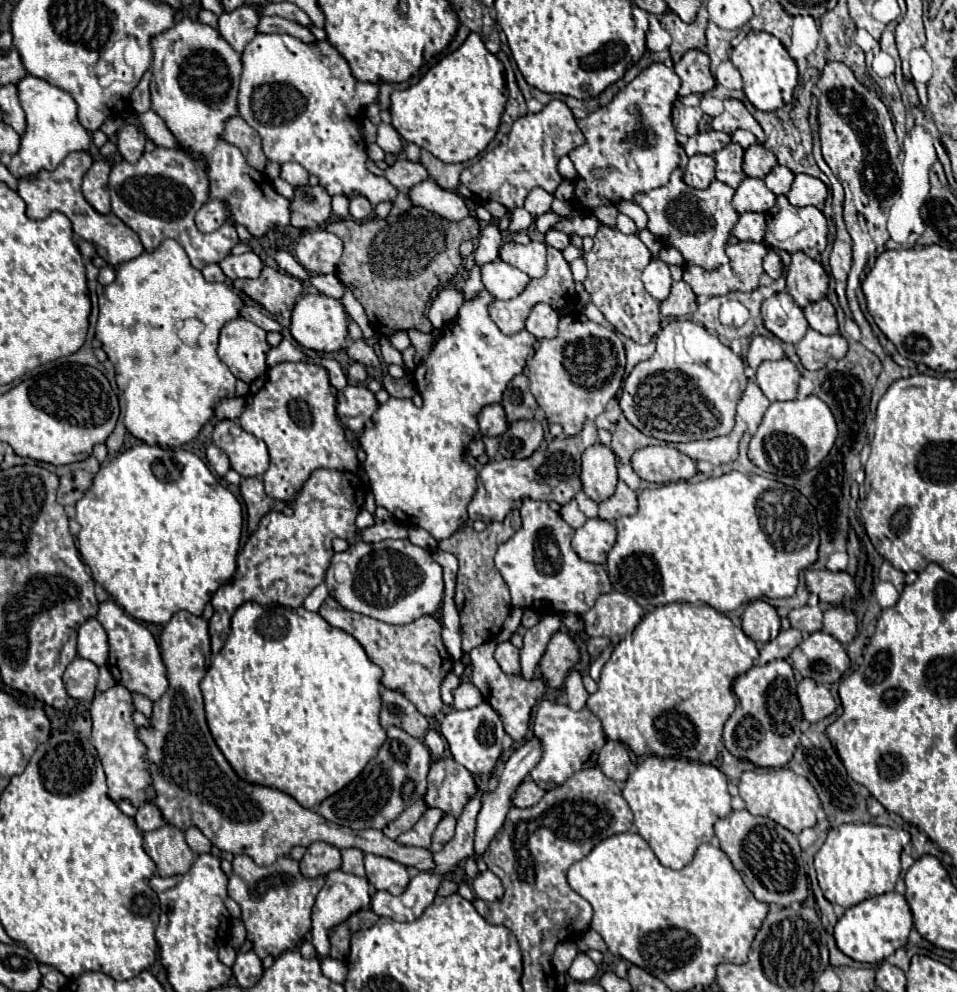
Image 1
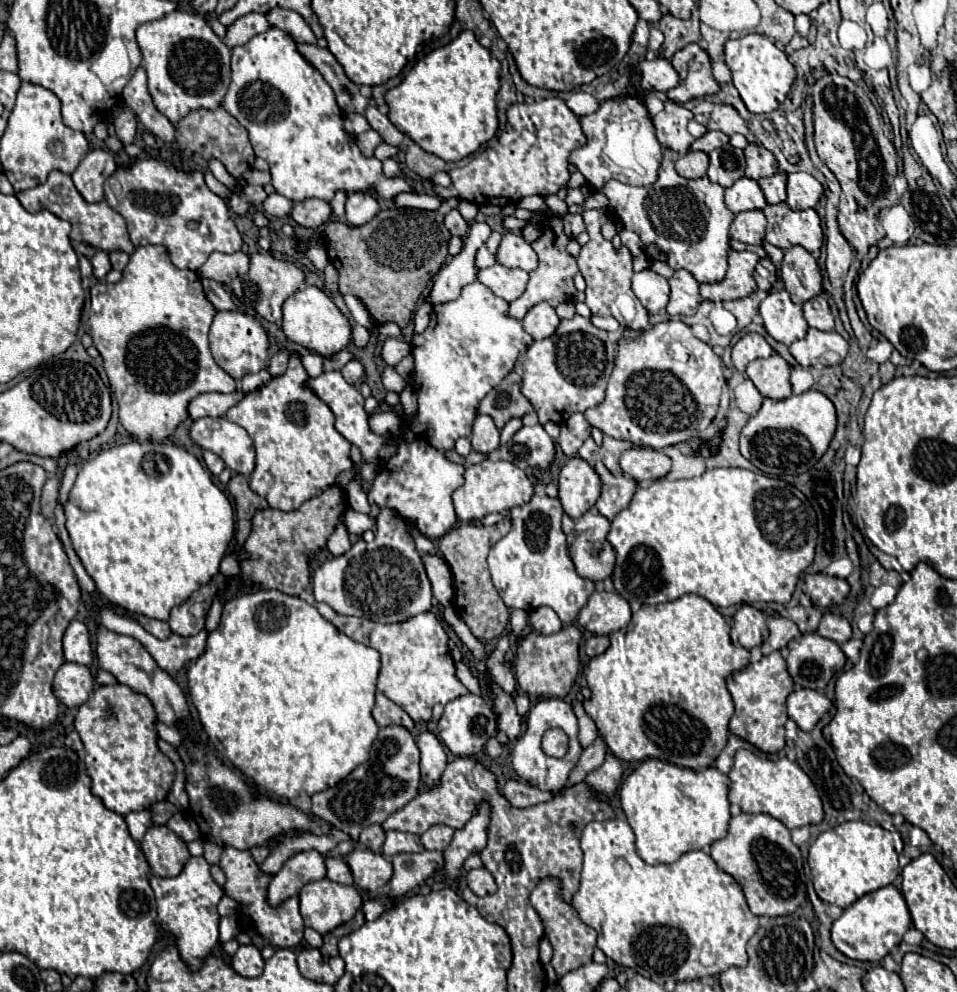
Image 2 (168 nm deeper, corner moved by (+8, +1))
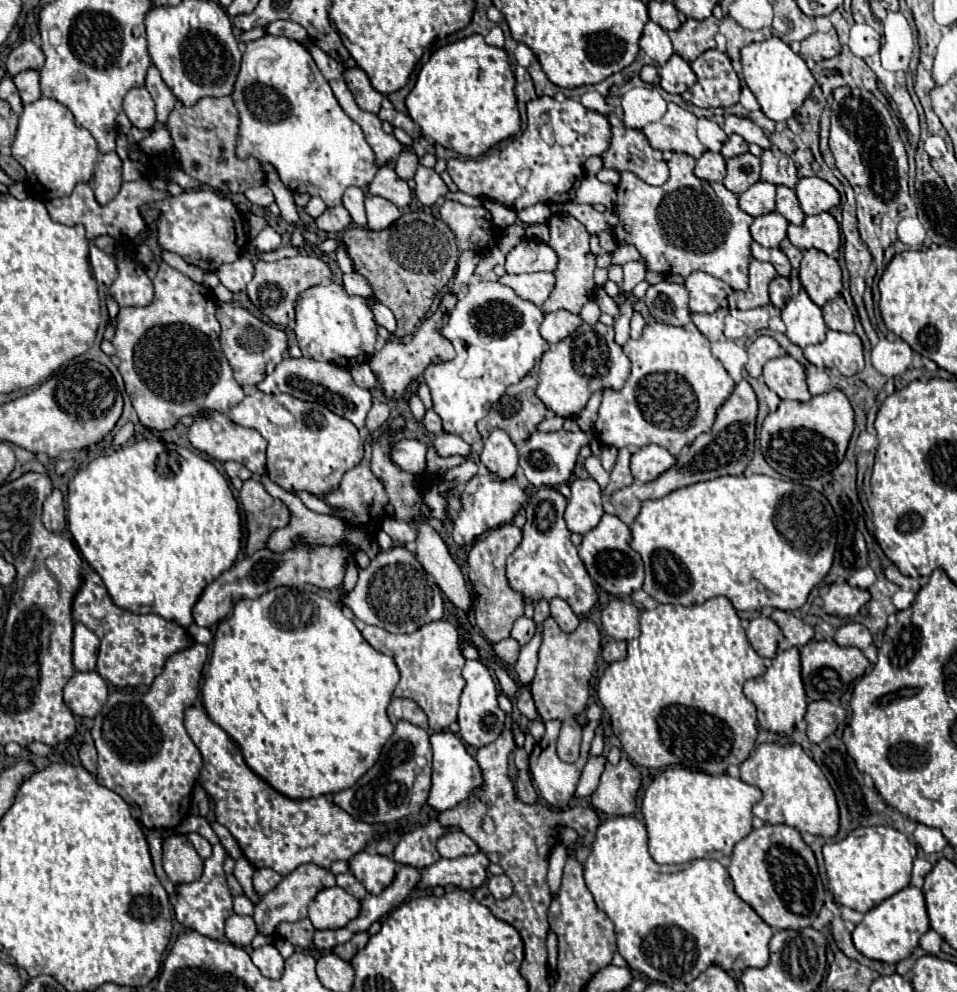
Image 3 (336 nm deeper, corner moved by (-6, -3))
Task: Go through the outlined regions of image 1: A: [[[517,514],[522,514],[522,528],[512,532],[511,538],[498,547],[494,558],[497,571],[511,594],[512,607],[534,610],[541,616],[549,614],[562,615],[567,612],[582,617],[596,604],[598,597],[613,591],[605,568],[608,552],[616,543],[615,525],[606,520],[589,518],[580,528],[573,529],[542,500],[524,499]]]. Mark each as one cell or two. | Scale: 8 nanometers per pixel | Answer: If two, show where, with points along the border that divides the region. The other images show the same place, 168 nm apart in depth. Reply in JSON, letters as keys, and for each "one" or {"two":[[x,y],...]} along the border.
{"A":{"two":[[575,529],[571,537],[571,547],[583,559],[604,565]]}}

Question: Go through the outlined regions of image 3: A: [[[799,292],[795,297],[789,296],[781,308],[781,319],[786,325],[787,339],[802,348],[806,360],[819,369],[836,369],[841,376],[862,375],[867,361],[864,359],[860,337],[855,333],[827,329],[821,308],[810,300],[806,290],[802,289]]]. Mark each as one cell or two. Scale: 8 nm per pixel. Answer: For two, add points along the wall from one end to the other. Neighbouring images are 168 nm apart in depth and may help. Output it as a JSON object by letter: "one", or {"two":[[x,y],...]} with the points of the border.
{"A":{"two":[[827,329],[820,342],[810,344],[803,350]]}}

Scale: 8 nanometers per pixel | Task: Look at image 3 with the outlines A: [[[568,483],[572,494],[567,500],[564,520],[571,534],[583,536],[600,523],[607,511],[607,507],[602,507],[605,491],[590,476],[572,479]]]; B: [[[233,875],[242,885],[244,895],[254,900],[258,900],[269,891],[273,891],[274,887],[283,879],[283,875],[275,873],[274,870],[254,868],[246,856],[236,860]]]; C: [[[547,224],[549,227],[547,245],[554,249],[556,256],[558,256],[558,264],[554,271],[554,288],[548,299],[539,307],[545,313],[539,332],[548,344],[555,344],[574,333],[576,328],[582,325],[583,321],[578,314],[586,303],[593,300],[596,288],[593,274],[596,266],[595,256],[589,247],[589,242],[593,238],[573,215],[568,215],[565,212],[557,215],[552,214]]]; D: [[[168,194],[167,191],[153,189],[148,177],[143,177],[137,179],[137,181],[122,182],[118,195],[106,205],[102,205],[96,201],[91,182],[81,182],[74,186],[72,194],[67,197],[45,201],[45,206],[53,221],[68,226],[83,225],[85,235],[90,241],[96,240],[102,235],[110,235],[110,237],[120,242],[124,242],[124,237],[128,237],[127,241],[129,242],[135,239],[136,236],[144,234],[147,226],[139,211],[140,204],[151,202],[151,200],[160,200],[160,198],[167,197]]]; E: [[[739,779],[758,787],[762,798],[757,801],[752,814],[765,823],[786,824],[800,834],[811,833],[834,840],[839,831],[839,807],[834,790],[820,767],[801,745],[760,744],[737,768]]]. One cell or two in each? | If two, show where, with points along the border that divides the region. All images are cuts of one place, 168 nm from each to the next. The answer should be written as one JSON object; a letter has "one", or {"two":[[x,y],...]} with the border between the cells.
{"A":"one","B":{"two":[[255,868],[252,873],[252,887],[259,897]]},"C":{"two":[[545,314],[559,309],[569,310],[577,314]]},"D":"one","E":"one"}

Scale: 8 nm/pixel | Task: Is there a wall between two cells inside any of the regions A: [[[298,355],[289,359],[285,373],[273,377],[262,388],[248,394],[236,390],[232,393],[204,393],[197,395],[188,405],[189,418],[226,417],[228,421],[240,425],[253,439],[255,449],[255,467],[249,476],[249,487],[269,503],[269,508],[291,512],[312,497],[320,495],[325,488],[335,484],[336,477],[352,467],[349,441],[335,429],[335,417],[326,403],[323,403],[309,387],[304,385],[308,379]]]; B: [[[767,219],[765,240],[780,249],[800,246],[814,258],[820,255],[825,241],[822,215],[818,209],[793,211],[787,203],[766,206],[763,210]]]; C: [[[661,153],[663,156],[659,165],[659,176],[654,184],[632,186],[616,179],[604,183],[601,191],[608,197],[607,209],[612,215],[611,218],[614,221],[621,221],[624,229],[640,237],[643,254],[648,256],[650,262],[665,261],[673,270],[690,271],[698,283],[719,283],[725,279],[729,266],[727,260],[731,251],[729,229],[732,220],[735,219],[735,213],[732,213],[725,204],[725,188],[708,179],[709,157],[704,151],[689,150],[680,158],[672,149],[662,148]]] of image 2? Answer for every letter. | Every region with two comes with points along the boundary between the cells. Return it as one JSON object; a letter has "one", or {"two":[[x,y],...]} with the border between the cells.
{"A":{"two":[[244,393],[241,399],[223,416]]},"B":"one","C":{"two":[[677,157],[674,162],[674,168],[682,176],[689,179],[706,176]]}}

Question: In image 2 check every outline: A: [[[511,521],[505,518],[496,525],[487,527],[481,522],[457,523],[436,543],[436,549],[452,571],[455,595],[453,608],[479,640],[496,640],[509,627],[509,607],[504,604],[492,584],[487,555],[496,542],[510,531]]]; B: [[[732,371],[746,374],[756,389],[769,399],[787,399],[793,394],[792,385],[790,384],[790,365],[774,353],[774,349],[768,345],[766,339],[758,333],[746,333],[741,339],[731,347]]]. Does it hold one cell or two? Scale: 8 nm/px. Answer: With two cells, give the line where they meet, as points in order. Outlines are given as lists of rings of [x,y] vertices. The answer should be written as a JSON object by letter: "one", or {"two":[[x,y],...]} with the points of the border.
{"A":"one","B":{"two":[[773,353],[768,356],[754,358],[744,369],[745,373]]}}

